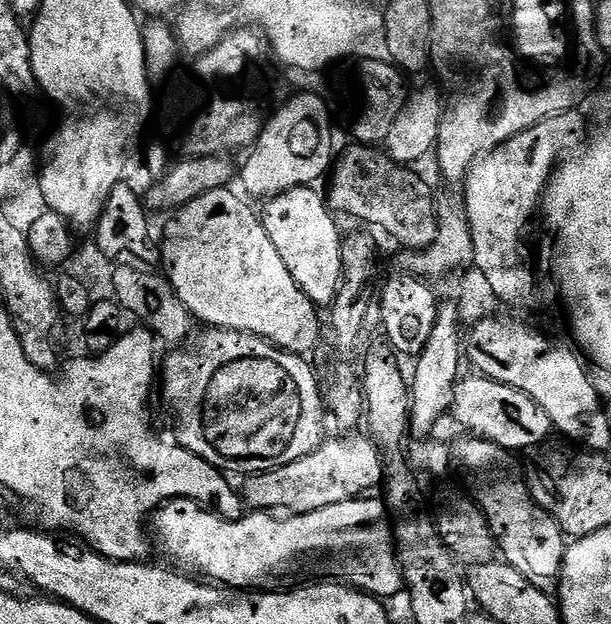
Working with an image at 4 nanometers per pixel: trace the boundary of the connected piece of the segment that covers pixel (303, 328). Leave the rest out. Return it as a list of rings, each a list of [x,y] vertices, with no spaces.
[[[225,187],[212,190],[212,194],[200,194],[200,198],[178,209],[171,219],[175,220],[166,228],[166,237],[160,240],[160,260],[163,265],[166,263],[165,279],[170,281],[195,321],[203,320],[203,325],[212,328],[259,336],[286,352],[310,354],[318,344],[319,309],[296,286],[292,274],[288,274],[288,266],[284,266],[284,258],[272,246],[272,238],[268,238],[259,213],[255,209],[253,212],[237,191],[230,191]]]

